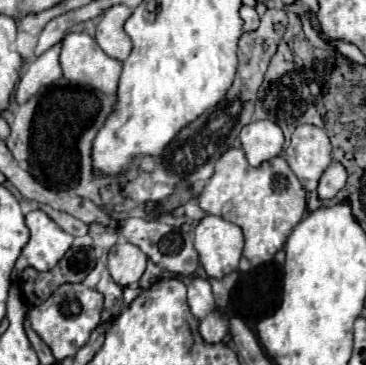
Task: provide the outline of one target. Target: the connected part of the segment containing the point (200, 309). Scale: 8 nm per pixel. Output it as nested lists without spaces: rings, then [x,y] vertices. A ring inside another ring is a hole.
[[[200,277],[190,279],[188,305],[190,305],[190,311],[194,313],[194,317],[198,321],[202,321],[202,317],[206,317],[206,313],[210,313],[210,309],[214,309],[212,289],[210,289],[210,283],[206,279],[200,279]]]

